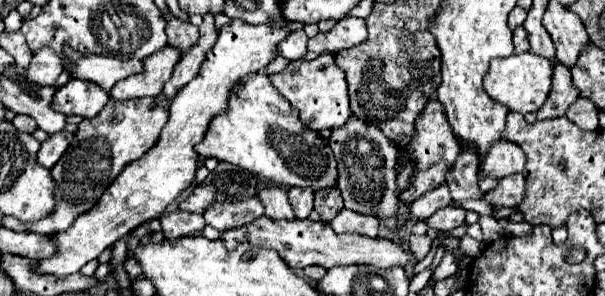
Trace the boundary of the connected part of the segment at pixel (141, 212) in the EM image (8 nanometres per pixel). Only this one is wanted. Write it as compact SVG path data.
M232 20L228 26L220 28L218 40L206 54L206 62L200 66L196 80L182 88L172 100L168 110L170 120L162 128L156 146L152 146L140 160L134 160L128 164L128 168L124 168L124 172L120 172L110 188L104 190L96 208L78 216L68 230L54 234L58 254L48 260L40 260L36 272L54 274L60 278L80 272L84 264L98 258L116 240L128 236L140 224L160 218L166 206L194 182L198 170L198 152L194 146L204 140L212 116L228 110L232 88L240 84L244 76L266 68L278 56L278 42L290 34L292 30L288 26L244 24L242 20Z

